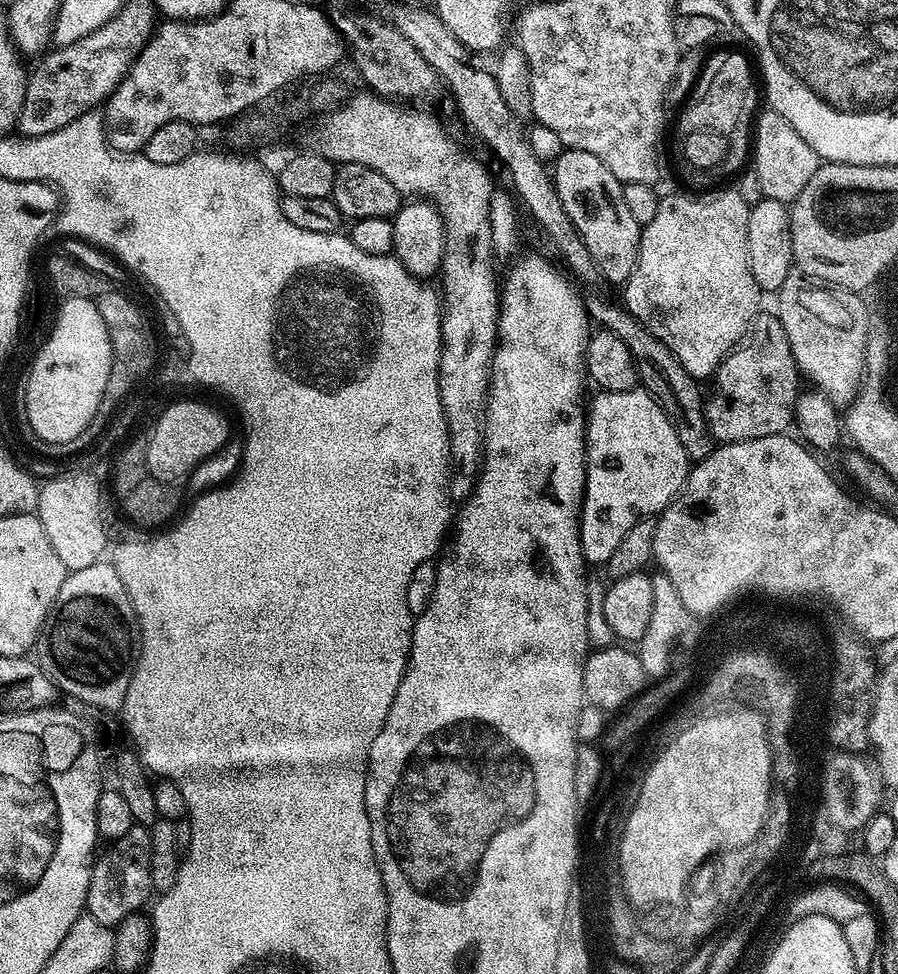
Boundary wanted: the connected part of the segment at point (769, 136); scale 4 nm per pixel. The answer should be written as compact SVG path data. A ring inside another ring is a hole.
M765 110L761 116L754 120L754 160L756 156L756 184L760 187L759 195L766 200L777 200L783 204L791 205L793 200L806 190L806 182L814 178L822 163L820 156L803 140L782 118L782 114Z

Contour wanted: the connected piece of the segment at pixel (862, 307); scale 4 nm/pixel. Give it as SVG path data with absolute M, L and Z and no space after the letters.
M799 270L786 274L780 291L775 293L775 315L786 330L794 362L805 381L835 406L847 406L856 399L864 379L864 355L870 333L869 309L863 296L852 290L821 286Z

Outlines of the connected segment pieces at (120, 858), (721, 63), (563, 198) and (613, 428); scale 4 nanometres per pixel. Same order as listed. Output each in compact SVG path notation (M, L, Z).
M133 826L126 834L113 839L107 846L109 848L104 853L99 853L92 866L86 912L87 915L98 918L98 922L117 926L128 915L139 913L144 908L143 904L149 903L148 895L153 895L150 878L152 834L147 827Z
M716 52L707 57L691 92L684 100L680 112L681 137L697 130L714 130L725 134L734 130L738 114L746 110L748 91L752 88L752 68L740 52Z
M570 148L561 151L554 161L554 167L558 198L566 214L570 214L570 222L574 222L582 234L582 242L586 242L598 270L609 285L627 284L638 258L642 225L634 222L622 198L624 184L614 178L614 174L610 174L610 170L606 170L606 166L594 158L594 154L586 154L586 150Z
M637 386L625 392L600 392L596 397L591 397L590 407L586 412L586 451L588 454L588 473L586 474L586 486L584 487L584 505L580 511L580 541L582 542L582 554L589 565L607 565L610 554L618 547L618 542L626 538L626 534L639 520L659 517L660 513L680 495L684 483L688 480L690 461L686 450L682 450L682 442L678 442L678 434L674 434L674 426L670 418L664 413L664 407L656 401L643 387Z

